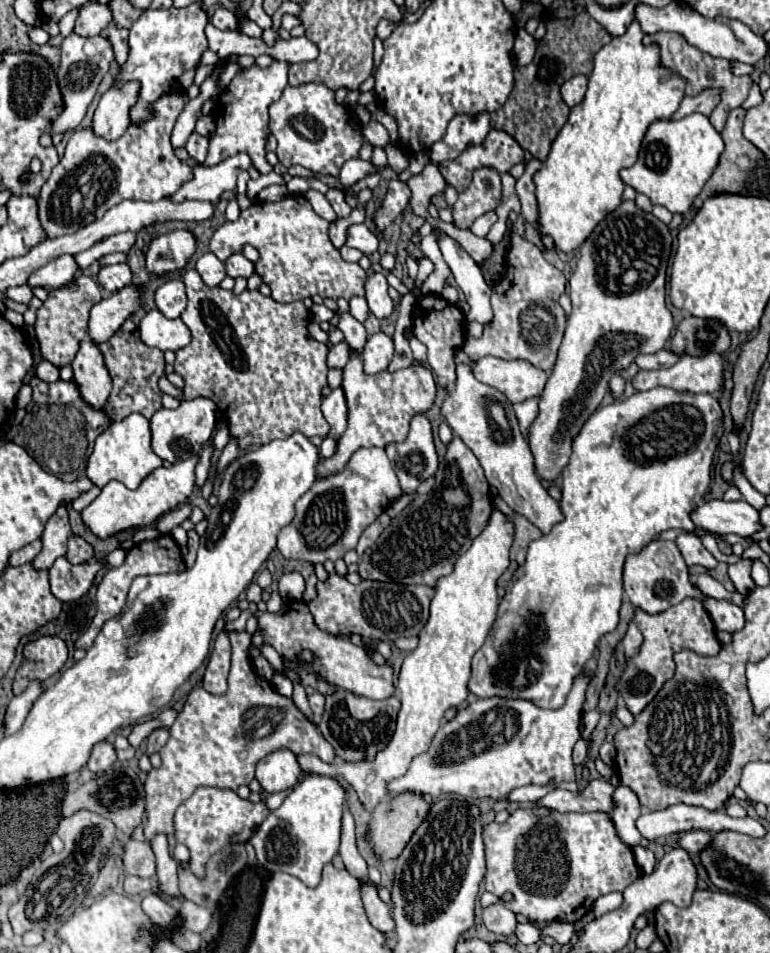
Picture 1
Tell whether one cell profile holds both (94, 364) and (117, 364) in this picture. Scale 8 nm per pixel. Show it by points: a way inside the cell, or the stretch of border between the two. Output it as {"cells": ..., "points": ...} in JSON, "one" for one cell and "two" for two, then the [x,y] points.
{"cells":"two","points":[[98,344],[112,379],[112,391],[109,399],[107,399],[107,403],[104,404],[104,408]]}

